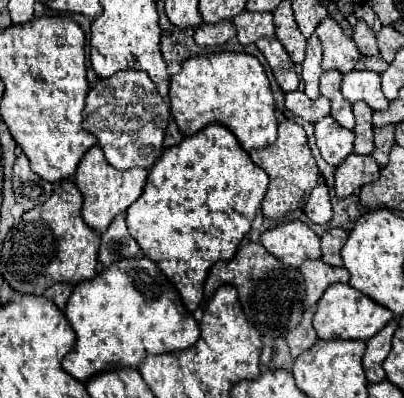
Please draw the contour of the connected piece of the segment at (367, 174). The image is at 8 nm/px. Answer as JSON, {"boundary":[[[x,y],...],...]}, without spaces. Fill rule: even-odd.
{"boundary":[[[353,152],[349,158],[345,158],[341,166],[337,166],[337,172],[335,172],[337,198],[347,198],[349,194],[357,192],[361,186],[375,182],[379,172],[381,168],[373,160],[373,156],[361,156]]]}

